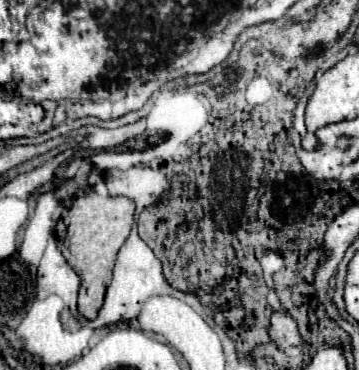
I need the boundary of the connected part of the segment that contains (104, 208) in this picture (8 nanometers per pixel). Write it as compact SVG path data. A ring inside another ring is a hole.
M93 189L85 197L75 197L73 205L67 211L65 225L67 237L61 243L63 257L75 269L81 279L79 287L79 313L85 319L95 319L105 297L107 283L111 281L111 269L115 265L117 251L129 237L133 225L135 203L127 197L101 197Z

